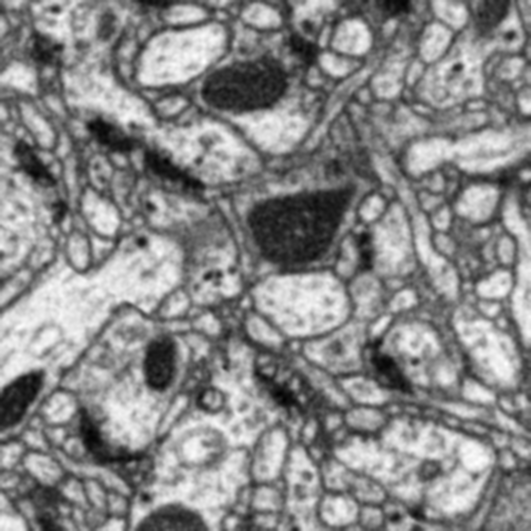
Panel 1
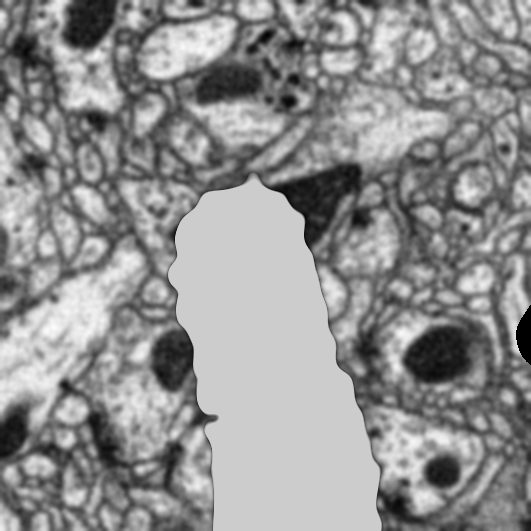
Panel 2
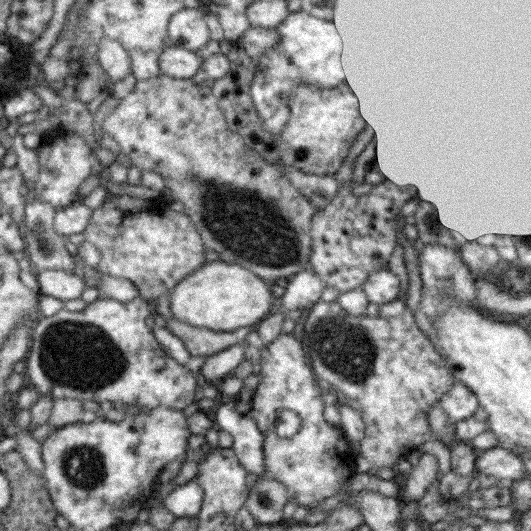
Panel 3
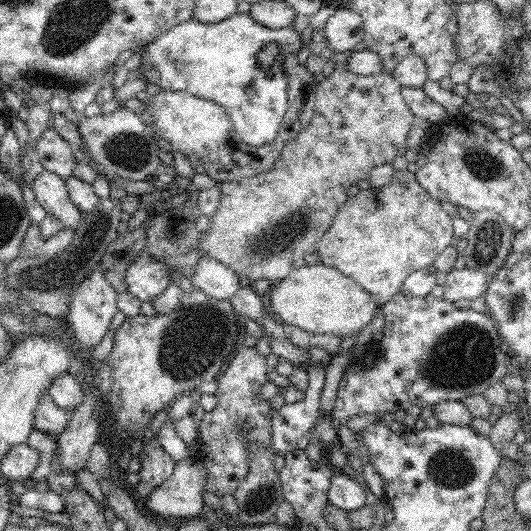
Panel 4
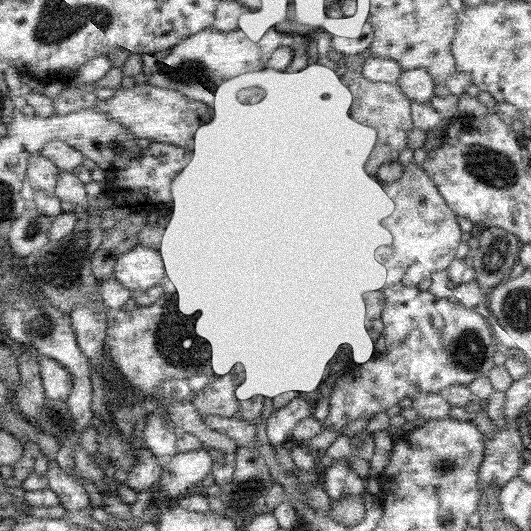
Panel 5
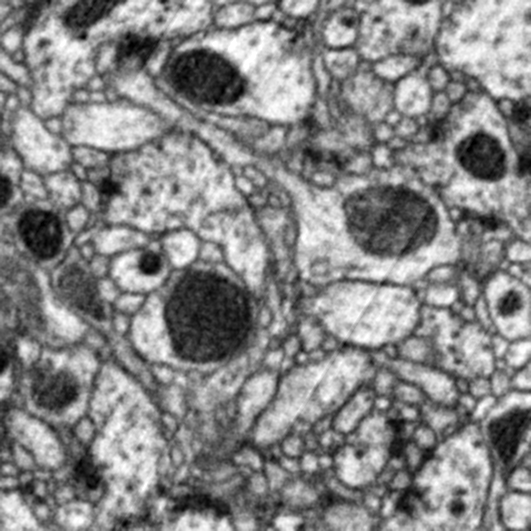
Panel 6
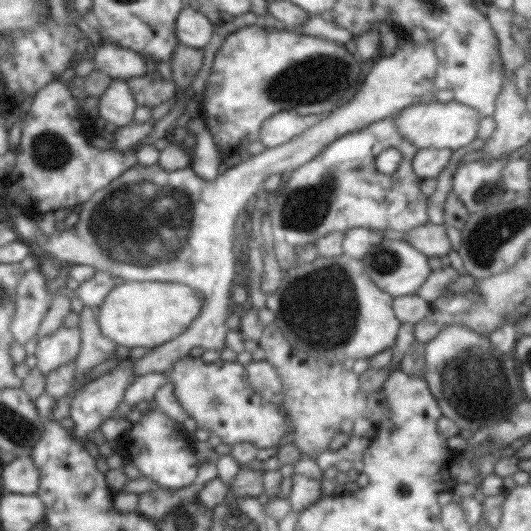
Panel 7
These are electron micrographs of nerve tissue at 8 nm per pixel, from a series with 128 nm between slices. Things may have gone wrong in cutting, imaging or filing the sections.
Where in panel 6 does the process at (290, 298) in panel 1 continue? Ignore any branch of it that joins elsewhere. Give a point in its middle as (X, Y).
(368, 316)

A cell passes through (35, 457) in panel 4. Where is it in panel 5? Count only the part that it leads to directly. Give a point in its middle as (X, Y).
(4, 449)

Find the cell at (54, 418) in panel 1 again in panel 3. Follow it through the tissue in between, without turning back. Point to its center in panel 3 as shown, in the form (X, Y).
(458, 403)

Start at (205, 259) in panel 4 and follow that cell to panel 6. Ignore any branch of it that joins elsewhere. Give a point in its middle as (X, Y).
(182, 248)

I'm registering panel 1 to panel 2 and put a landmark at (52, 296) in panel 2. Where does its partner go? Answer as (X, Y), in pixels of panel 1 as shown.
(42, 288)

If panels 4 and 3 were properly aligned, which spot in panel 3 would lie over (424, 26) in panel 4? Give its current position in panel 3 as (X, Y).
(106, 26)

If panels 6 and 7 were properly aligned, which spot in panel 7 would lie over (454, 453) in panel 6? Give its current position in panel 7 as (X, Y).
(76, 453)

